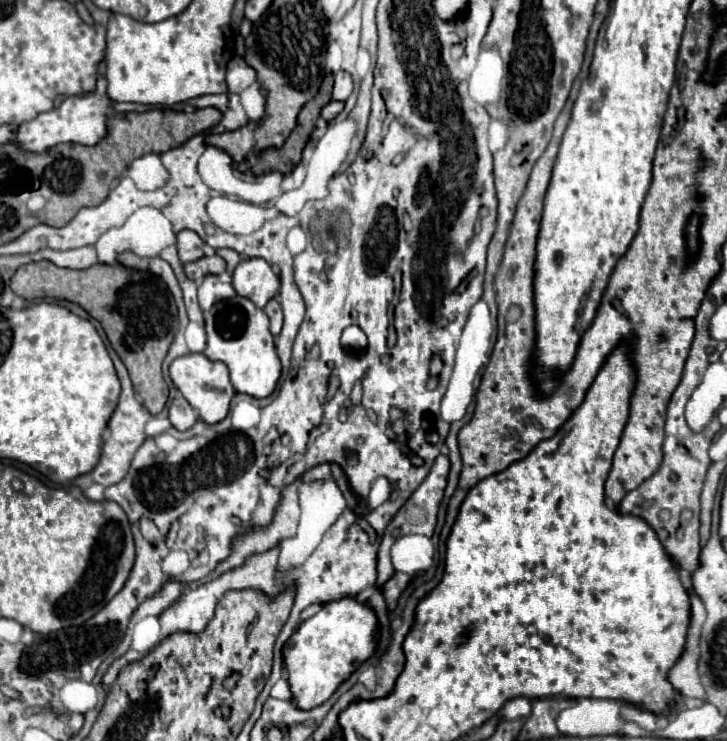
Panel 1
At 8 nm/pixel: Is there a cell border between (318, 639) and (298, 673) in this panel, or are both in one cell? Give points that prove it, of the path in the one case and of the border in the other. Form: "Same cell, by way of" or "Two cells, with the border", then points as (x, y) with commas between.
Same cell, by way of (300, 675)

